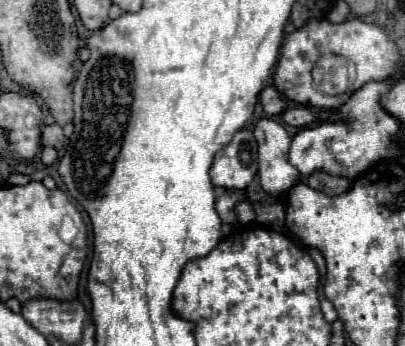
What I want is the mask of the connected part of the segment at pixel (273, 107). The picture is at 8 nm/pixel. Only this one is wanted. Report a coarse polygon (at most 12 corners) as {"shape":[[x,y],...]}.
{"shape":[[265,86],[259,102],[267,116],[281,114],[285,104],[273,86]]}

